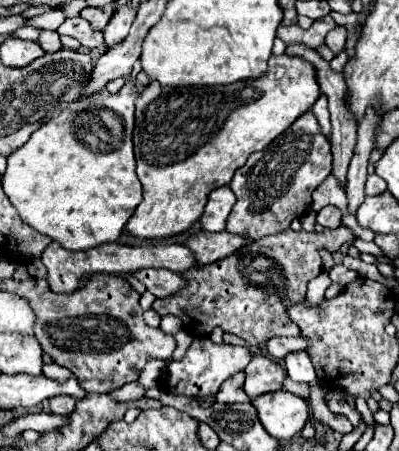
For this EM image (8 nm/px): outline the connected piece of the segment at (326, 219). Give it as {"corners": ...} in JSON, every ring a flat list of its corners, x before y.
{"corners":[[325,206,317,212,317,222,325,228,339,228,341,226,341,212,335,206]]}

